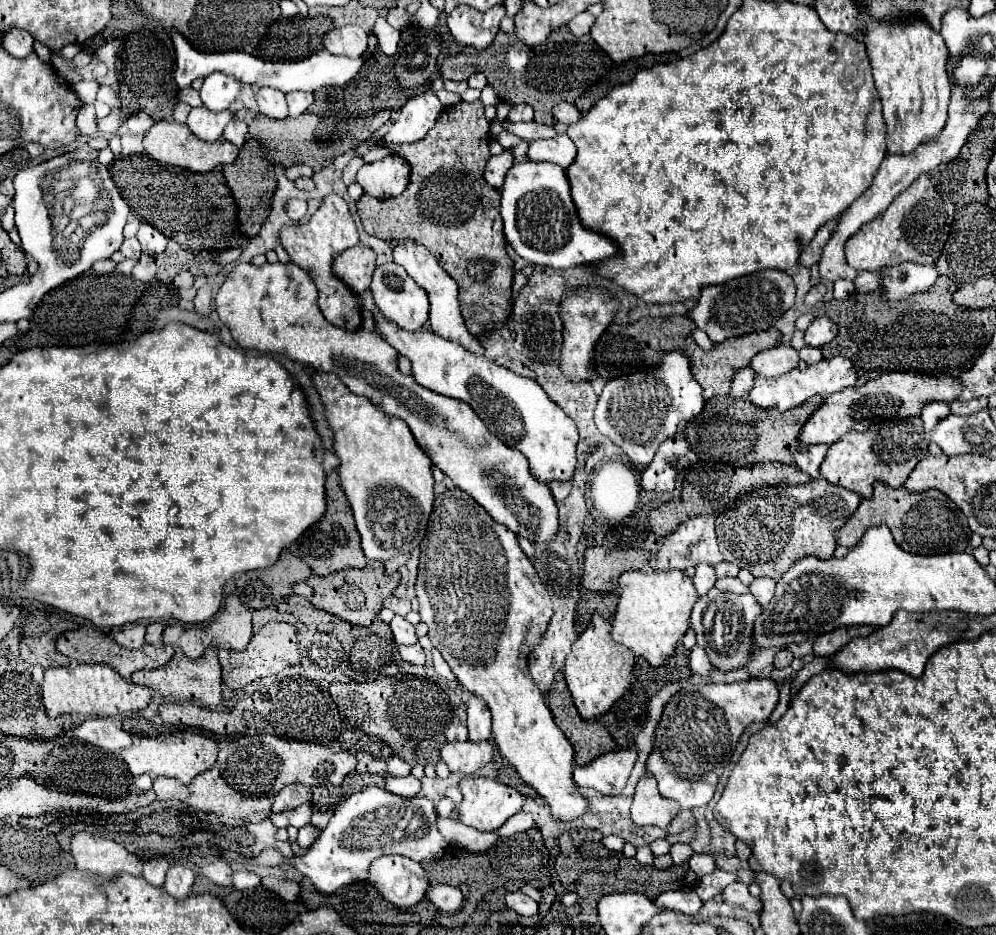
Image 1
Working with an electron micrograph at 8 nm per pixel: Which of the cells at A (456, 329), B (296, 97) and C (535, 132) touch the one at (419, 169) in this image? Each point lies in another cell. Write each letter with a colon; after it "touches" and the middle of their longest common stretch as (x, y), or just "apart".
A: touches (449, 276)
B: apart
C: touches (488, 131)

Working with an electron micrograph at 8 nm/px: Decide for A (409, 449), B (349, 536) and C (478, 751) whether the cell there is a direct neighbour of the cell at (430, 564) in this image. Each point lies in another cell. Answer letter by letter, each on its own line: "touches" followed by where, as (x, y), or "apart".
A: touches (427, 521)
B: apart
C: touches (494, 747)

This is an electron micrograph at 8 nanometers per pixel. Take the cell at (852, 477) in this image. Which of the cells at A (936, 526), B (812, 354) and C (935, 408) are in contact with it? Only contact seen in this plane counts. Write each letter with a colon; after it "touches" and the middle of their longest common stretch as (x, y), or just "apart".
A: touches (881, 482)
B: apart
C: touches (923, 425)

